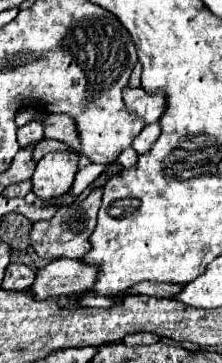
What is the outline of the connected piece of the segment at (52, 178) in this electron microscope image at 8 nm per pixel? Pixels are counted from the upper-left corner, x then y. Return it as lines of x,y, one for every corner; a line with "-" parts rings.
68,151
48,153
36,163
32,175
32,185
34,185
32,191
40,199
60,197
72,187
76,171
78,171
78,153
68,153

